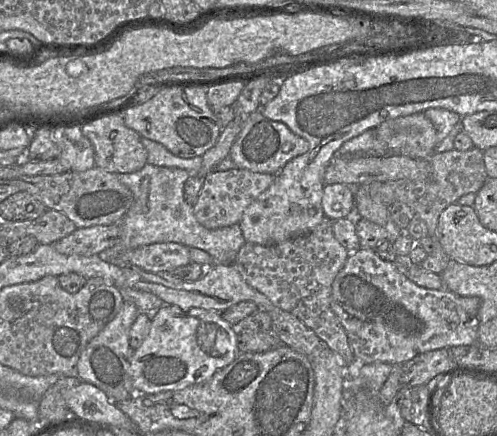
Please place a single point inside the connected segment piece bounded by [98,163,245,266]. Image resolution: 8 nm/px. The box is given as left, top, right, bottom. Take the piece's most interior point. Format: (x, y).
(159, 213)

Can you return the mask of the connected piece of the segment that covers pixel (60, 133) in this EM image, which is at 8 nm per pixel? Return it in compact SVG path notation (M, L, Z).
M81 126L58 127L52 130L59 145L58 159L66 171L82 172L95 167L94 149Z

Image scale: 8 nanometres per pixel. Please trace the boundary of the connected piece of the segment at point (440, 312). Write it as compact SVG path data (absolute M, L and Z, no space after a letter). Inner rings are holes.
M359 248L350 253L336 275L331 289L330 305L340 320L358 364L383 362L402 365L419 354L478 343L478 297L464 297L447 289L418 286L401 273L395 263L382 260L373 249Z

